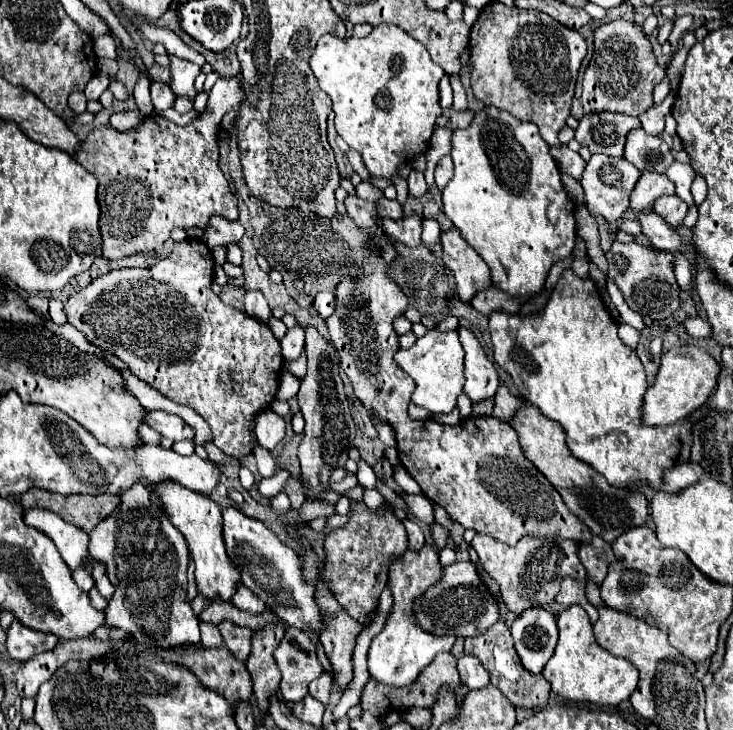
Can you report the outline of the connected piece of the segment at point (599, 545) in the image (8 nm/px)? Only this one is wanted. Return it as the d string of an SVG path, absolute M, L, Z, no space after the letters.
M593 537L591 543L579 545L579 559L587 571L587 579L595 581L597 585L603 583L607 575L607 567L613 561L611 545L605 543L601 537Z

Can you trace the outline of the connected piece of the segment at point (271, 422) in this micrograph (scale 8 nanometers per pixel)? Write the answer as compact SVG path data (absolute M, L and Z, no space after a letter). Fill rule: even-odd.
M269 407L259 411L255 421L257 421L255 433L257 433L261 447L269 451L275 449L281 443L281 439L285 437L285 421L277 413L273 413Z

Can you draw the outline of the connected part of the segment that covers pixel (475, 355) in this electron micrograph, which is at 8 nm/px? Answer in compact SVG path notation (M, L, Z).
M459 329L459 337L465 349L465 385L463 393L473 401L481 403L495 395L499 379L493 363L487 359L475 335L467 329Z

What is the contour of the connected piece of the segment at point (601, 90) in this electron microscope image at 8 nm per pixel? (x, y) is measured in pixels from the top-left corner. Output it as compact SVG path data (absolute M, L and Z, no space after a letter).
M625 19L601 25L595 31L595 53L583 77L583 115L601 111L641 115L653 105L653 87L665 77L665 71L657 65L651 43L641 27Z

